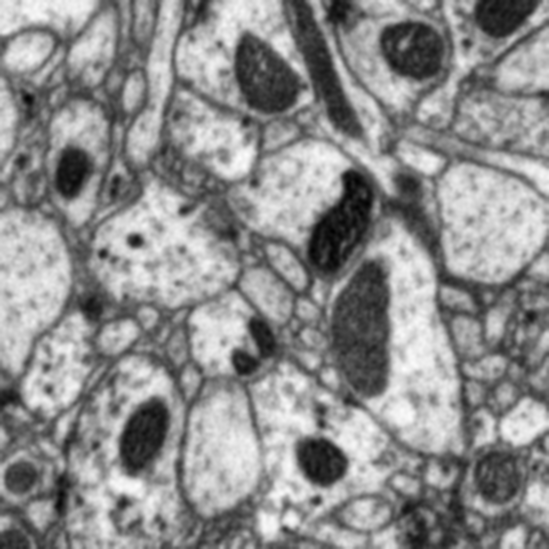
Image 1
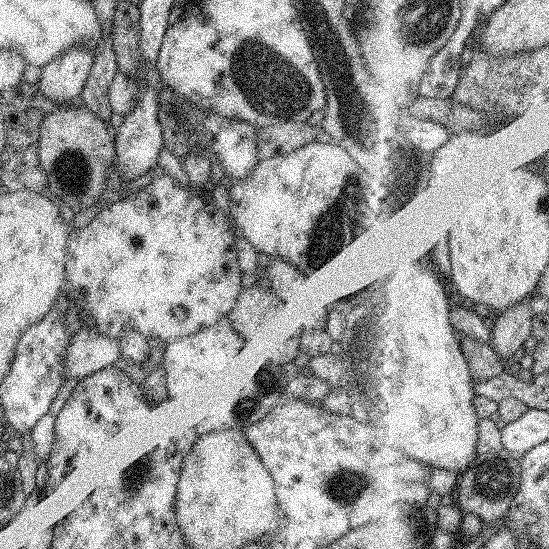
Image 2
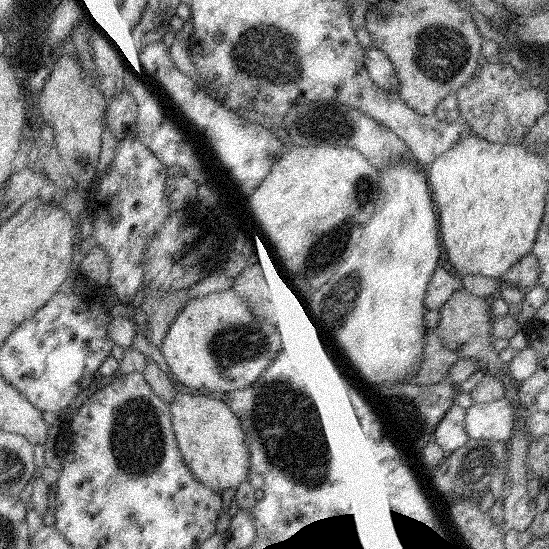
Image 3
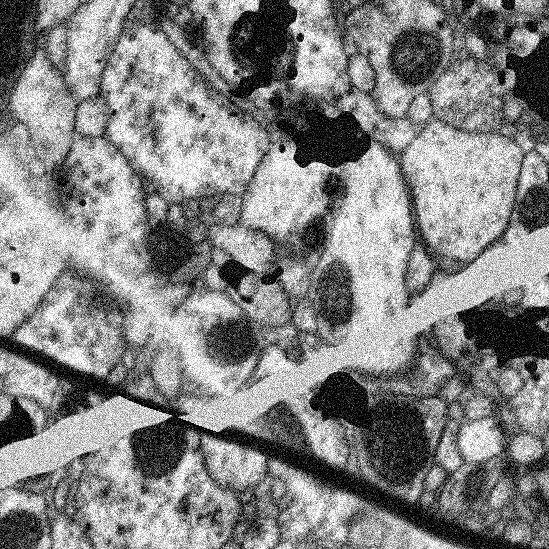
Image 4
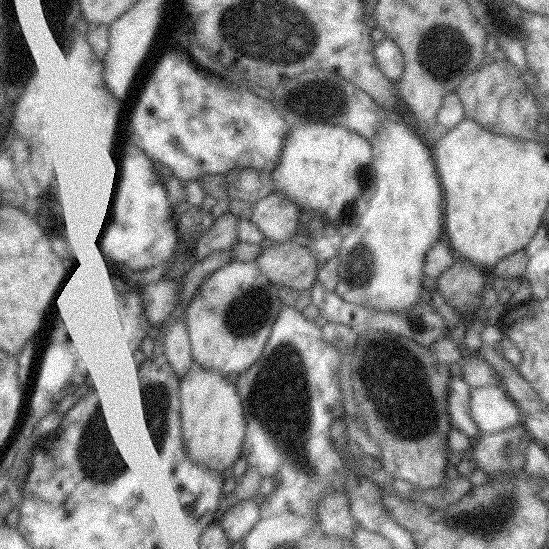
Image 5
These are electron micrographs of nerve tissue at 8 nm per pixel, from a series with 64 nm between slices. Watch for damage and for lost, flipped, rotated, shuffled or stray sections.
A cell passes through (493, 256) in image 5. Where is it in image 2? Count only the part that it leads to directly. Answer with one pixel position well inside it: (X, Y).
(499, 225)

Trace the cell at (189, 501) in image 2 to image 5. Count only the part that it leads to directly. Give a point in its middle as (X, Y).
(212, 416)

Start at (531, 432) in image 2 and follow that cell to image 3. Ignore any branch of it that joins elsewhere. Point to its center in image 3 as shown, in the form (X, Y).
(493, 421)

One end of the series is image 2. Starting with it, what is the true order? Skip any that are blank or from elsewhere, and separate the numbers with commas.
2, 1, 3, 4, 5

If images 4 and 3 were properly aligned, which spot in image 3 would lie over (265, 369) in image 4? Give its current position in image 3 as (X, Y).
(276, 364)

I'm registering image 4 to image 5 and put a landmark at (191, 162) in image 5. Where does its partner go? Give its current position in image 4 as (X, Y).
(176, 186)

